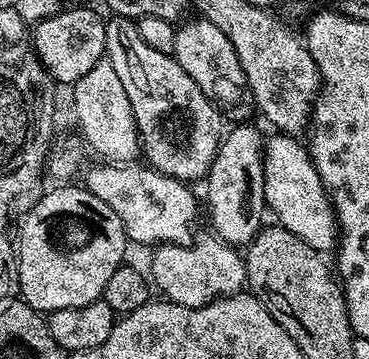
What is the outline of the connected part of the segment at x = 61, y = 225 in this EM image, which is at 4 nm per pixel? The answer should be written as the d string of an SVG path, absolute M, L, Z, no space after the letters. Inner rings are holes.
M51 212L43 224L35 224L35 232L17 236L18 295L22 303L44 314L89 306L89 302L102 297L105 282L109 282L113 270L125 262L123 255L127 248L125 226L107 232L103 224L95 224L95 220L87 220L87 216L75 216L75 212Z

